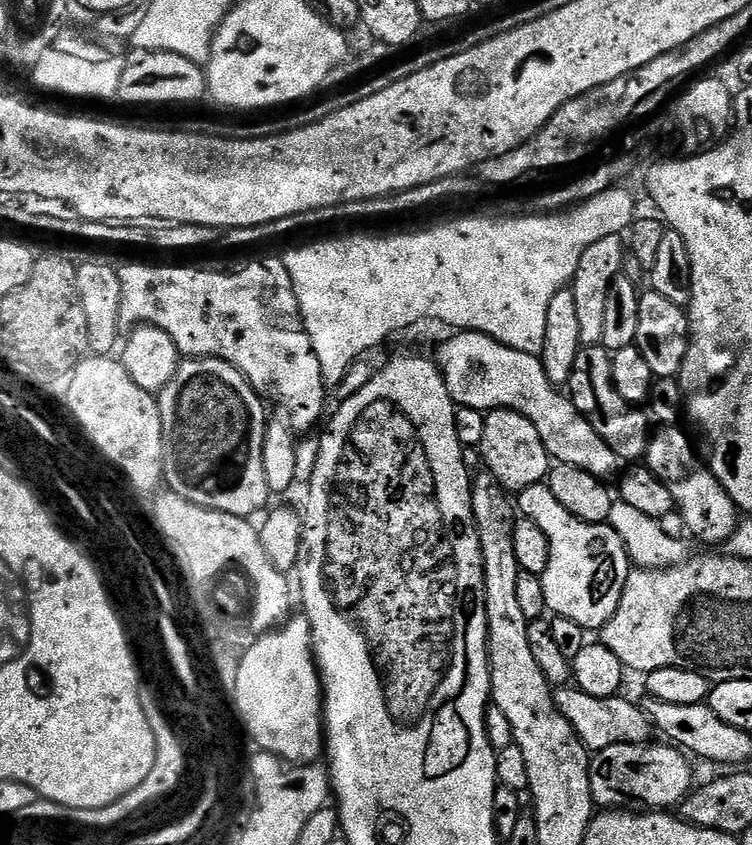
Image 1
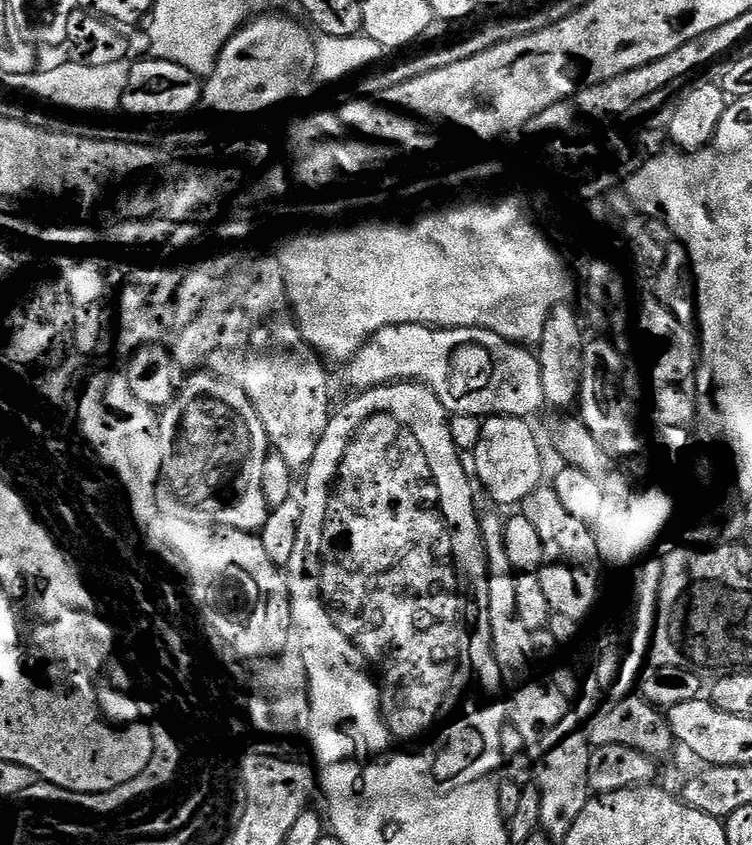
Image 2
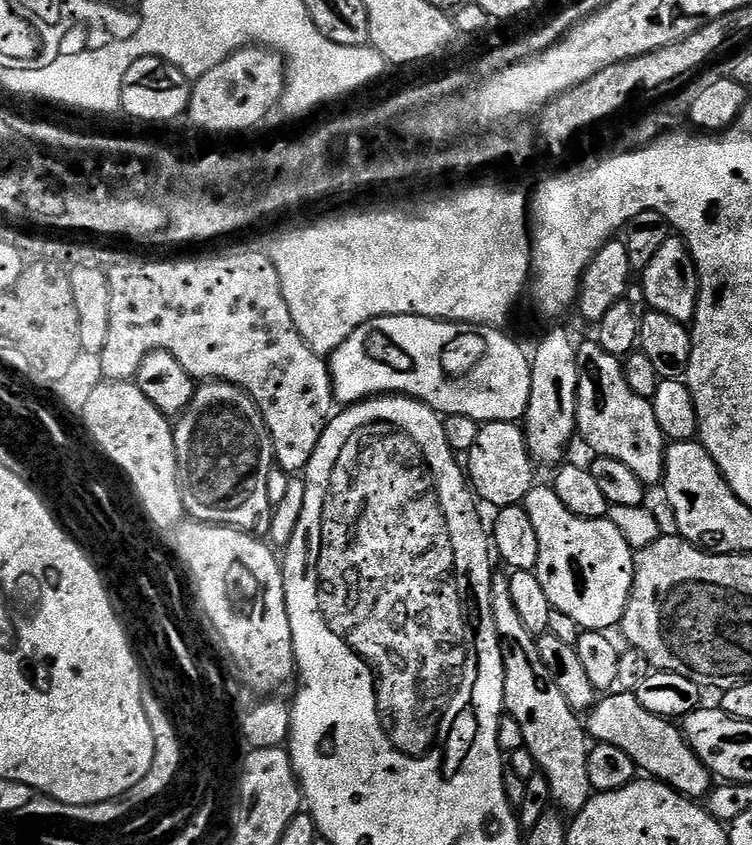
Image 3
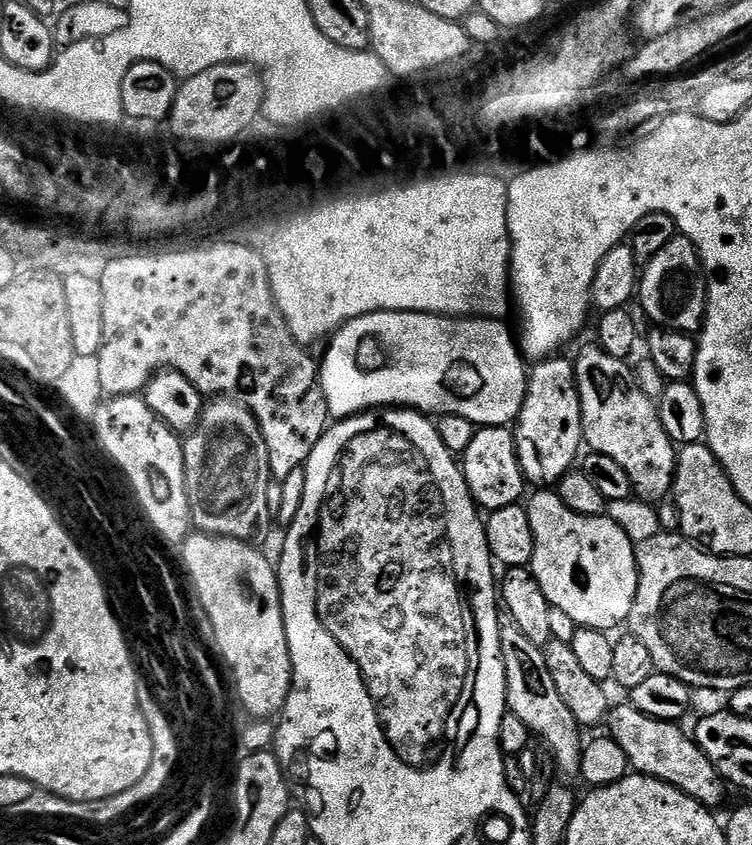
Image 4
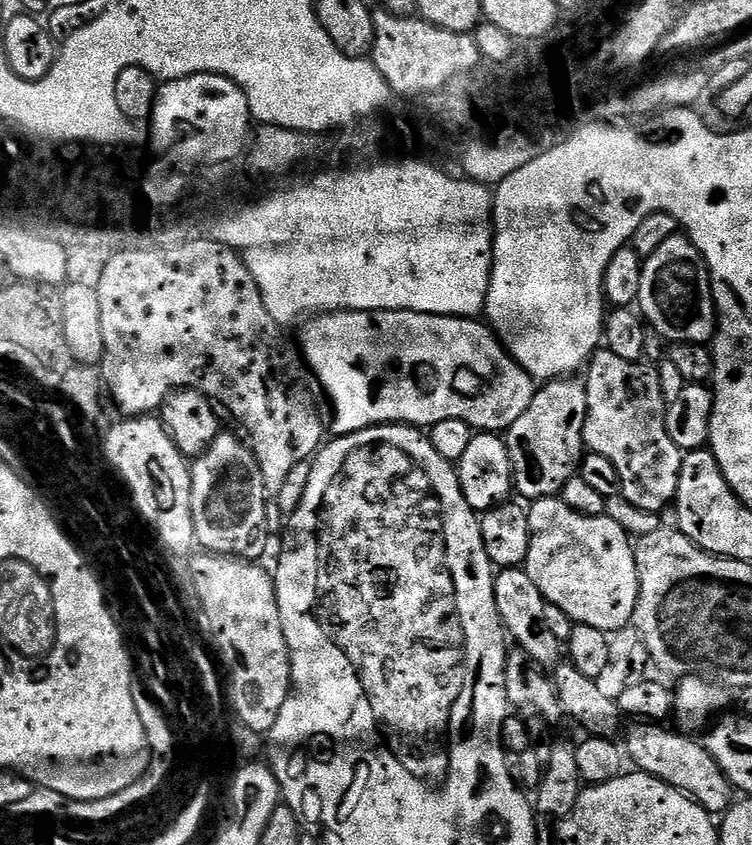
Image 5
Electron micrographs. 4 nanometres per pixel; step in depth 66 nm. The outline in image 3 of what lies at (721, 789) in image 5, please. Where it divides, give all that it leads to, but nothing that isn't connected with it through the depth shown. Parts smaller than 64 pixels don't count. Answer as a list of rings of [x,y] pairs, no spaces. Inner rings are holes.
[[[613,691],[597,699],[586,716],[586,731],[593,741],[618,746],[618,750],[625,752],[636,763],[641,773],[668,784],[686,797],[707,797],[714,787],[713,773],[708,771],[708,767],[689,746],[683,731],[672,724],[675,723],[671,719],[650,714],[650,710],[643,708],[631,692]]]

